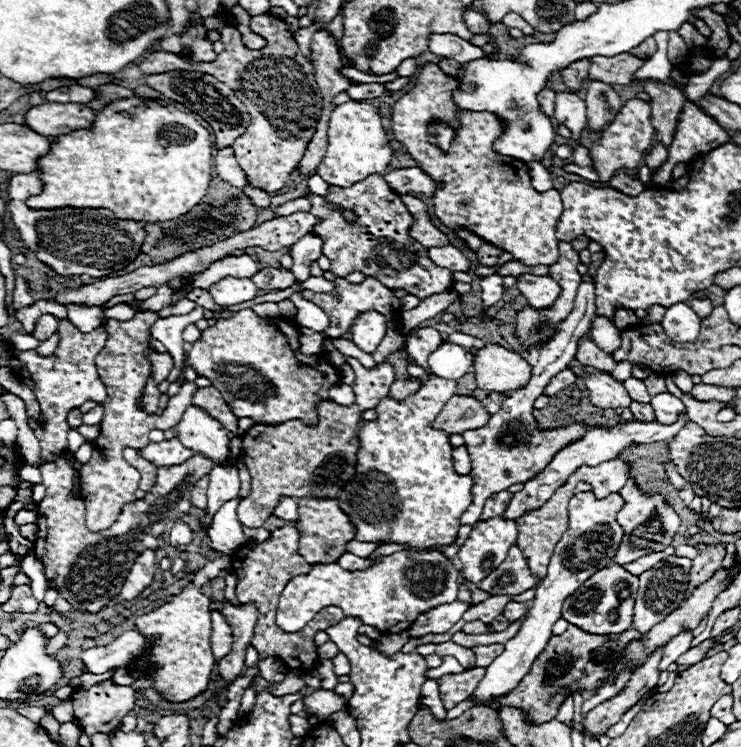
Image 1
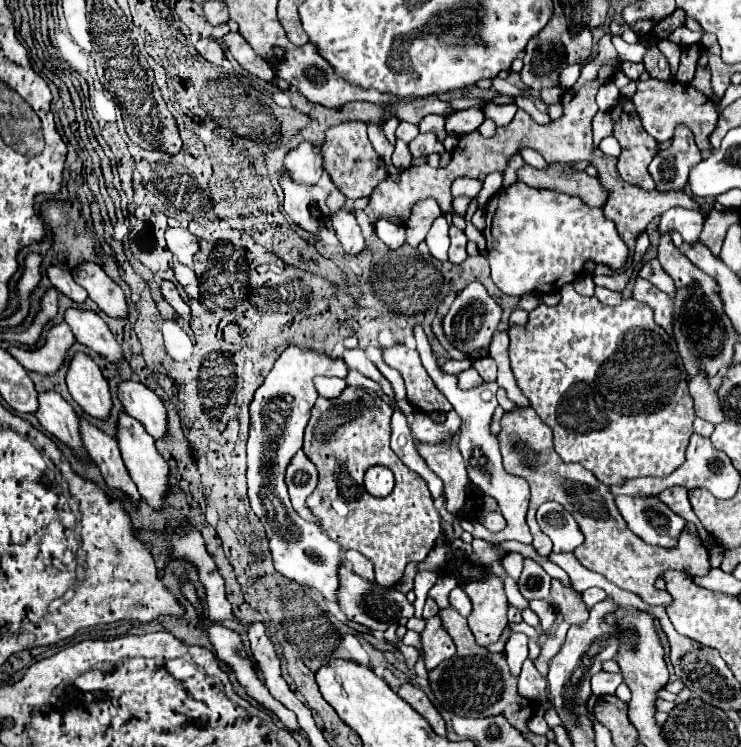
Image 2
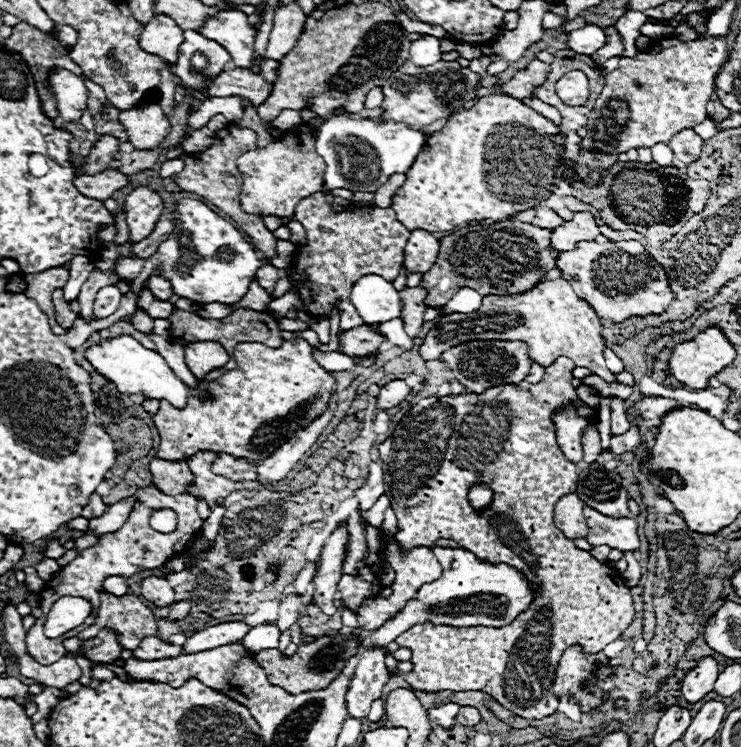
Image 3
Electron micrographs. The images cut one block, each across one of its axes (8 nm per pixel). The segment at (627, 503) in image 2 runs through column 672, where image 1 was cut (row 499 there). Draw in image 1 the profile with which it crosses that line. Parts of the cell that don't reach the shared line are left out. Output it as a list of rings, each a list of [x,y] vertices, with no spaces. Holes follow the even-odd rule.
[[[682,416],[682,420],[678,420],[672,426],[662,426],[658,422],[628,422],[628,424],[618,424],[614,428],[590,430],[582,440],[576,440],[574,444],[570,444],[562,452],[558,452],[554,456],[554,460],[550,462],[550,466],[546,466],[544,472],[540,472],[534,480],[526,482],[524,488],[514,494],[514,498],[512,498],[510,506],[506,508],[504,516],[510,518],[510,520],[516,520],[518,516],[522,516],[522,512],[526,512],[530,508],[540,508],[562,484],[566,484],[566,480],[572,476],[572,472],[576,468],[580,468],[582,464],[600,464],[600,462],[606,462],[606,460],[614,460],[614,458],[620,456],[620,452],[624,452],[632,444],[636,446],[636,444],[650,444],[650,442],[660,442],[660,440],[672,440],[684,424],[686,424],[686,416]]]

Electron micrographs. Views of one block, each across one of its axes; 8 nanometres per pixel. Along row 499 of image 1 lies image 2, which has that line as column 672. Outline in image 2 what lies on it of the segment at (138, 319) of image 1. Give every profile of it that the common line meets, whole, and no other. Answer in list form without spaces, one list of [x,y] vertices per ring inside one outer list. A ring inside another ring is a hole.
[[[656,78],[638,80],[636,82],[636,92],[634,92],[632,100],[636,102],[636,112],[642,118],[644,130],[652,138],[656,138],[656,142],[670,140],[674,136],[676,126],[684,124],[684,126],[688,126],[692,130],[698,148],[702,152],[710,150],[708,136],[716,128],[718,114],[716,114],[714,102],[708,96],[704,96],[702,92],[698,92],[694,86],[682,84],[682,82],[662,82],[662,80],[656,80]]]

